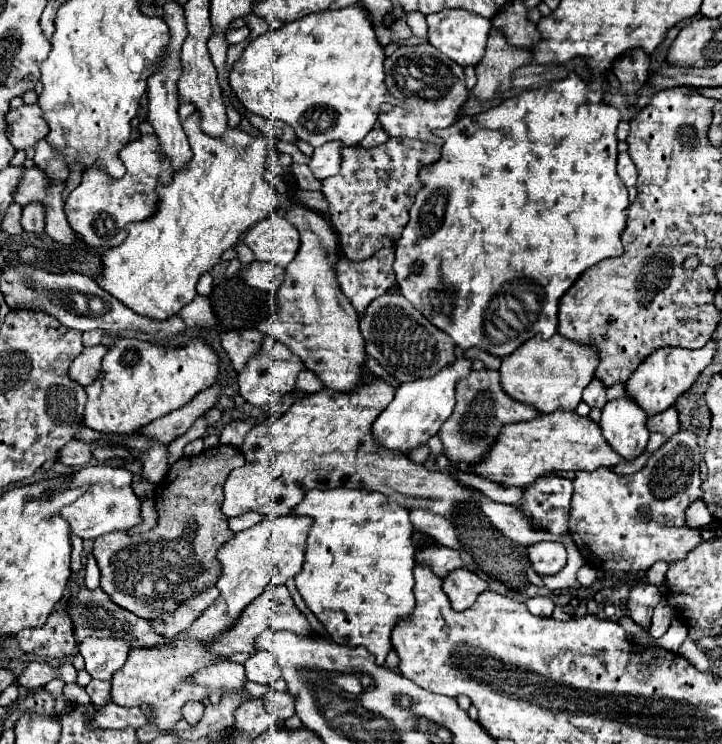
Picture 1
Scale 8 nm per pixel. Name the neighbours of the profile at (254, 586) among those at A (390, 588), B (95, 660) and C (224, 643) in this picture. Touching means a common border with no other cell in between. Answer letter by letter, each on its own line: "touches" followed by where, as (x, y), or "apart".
A: touches (306, 539)
B: touches (121, 666)
C: touches (219, 635)

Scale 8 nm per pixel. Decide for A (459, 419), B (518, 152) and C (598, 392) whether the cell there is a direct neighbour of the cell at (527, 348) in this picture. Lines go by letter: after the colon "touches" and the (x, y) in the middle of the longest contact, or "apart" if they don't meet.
A: touches (514, 398)
B: touches (528, 340)
C: touches (584, 388)

